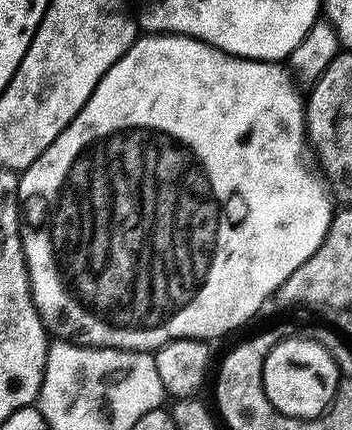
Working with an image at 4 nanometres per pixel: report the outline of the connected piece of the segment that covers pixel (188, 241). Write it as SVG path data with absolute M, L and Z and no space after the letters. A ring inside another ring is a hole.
M144 35L132 42L131 47L118 58L113 65L104 72L104 78L96 84L96 89L90 95L90 99L78 111L78 115L68 126L61 131L58 139L34 159L27 169L19 174L16 182L16 199L20 215L20 242L24 248L24 262L28 265L28 286L32 288L32 302L36 305L36 312L39 313L44 328L53 338L69 343L75 343L83 347L119 347L129 351L155 351L163 345L169 345L171 341L199 341L209 339L208 337L220 337L239 325L244 325L264 305L267 297L271 298L276 290L280 288L288 277L296 277L306 263L314 255L314 251L320 249L324 237L328 234L334 216L333 202L326 196L326 189L323 184L312 173L308 173L306 166L300 162L300 148L306 145L306 109L296 98L292 90L293 82L284 81L285 70L276 63L267 61L253 61L242 57L229 57L220 49L213 49L212 46L202 41L195 41L193 37L182 37L179 35Z

